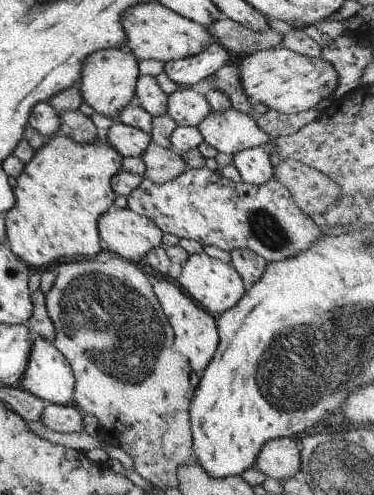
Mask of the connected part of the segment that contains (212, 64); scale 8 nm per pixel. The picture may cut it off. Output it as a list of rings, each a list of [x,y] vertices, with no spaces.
[[[213,40],[210,43],[207,43],[198,55],[188,56],[164,63],[162,72],[165,73],[171,81],[178,84],[179,88],[185,88],[193,86],[193,84],[202,81],[209,75],[213,75],[218,68],[221,68],[224,64],[228,64],[227,60],[229,60],[229,54],[227,54],[227,51],[219,43]]]

